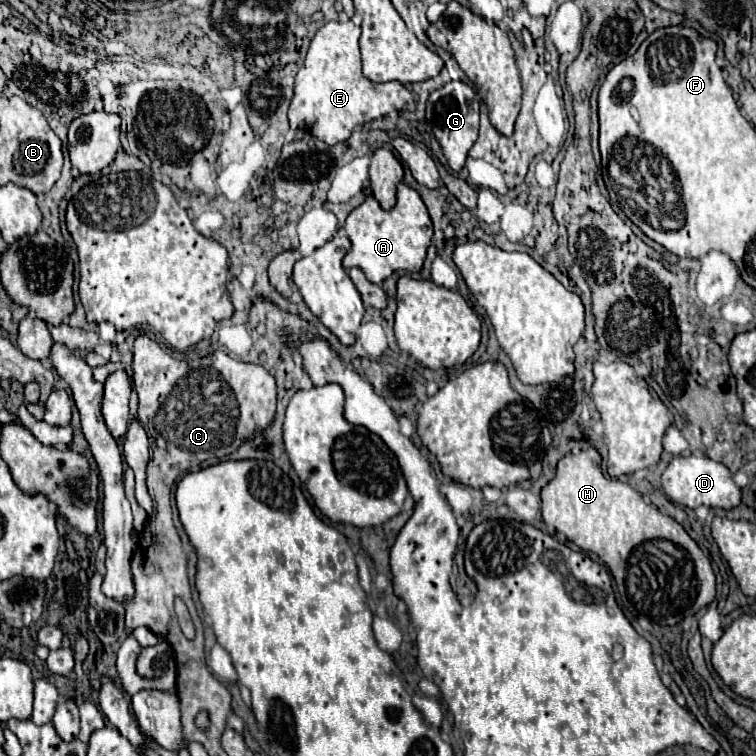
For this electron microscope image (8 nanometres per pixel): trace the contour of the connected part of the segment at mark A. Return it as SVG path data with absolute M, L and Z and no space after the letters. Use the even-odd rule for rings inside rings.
M400 184L398 200L392 210L388 212L382 210L380 204L370 196L362 206L350 212L344 232L352 242L350 252L344 256L344 268L350 270L358 266L364 270L366 278L372 284L382 284L382 280L396 270L408 270L408 272L422 270L426 250L432 240L432 220L420 194Z

